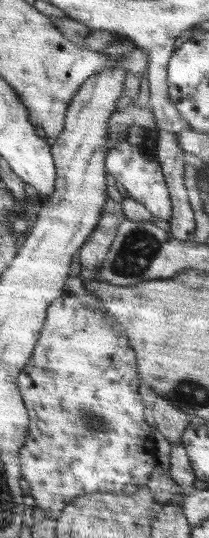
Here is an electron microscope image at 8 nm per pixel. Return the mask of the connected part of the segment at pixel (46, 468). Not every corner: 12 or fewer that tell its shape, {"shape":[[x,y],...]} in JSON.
{"shape":[[65,288],[17,377],[58,519],[161,472],[123,324]]}

